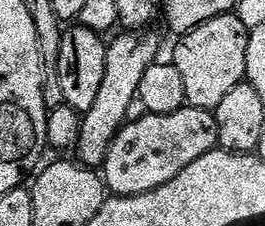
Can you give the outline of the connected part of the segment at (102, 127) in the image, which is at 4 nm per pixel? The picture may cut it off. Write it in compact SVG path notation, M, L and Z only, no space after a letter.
M120 32L111 39L113 42L107 43L106 76L102 80L102 89L98 91L98 100L94 100L94 108L83 115L82 132L74 151L80 165L89 168L103 167L110 144L128 122L126 112L129 110L129 103L139 95L146 68L161 57L159 36L148 33Z

